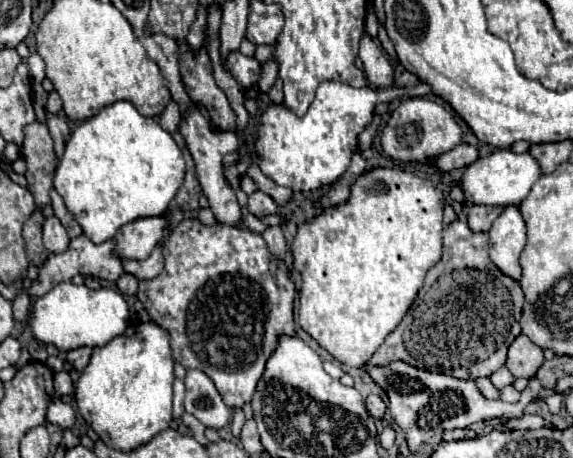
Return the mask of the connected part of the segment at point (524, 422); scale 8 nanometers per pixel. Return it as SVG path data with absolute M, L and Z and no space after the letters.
M524 414L520 418L508 418L504 422L504 428L508 428L508 430L530 430L530 428L540 428L540 426L552 426L552 424L548 424L544 418L532 416L532 414Z

